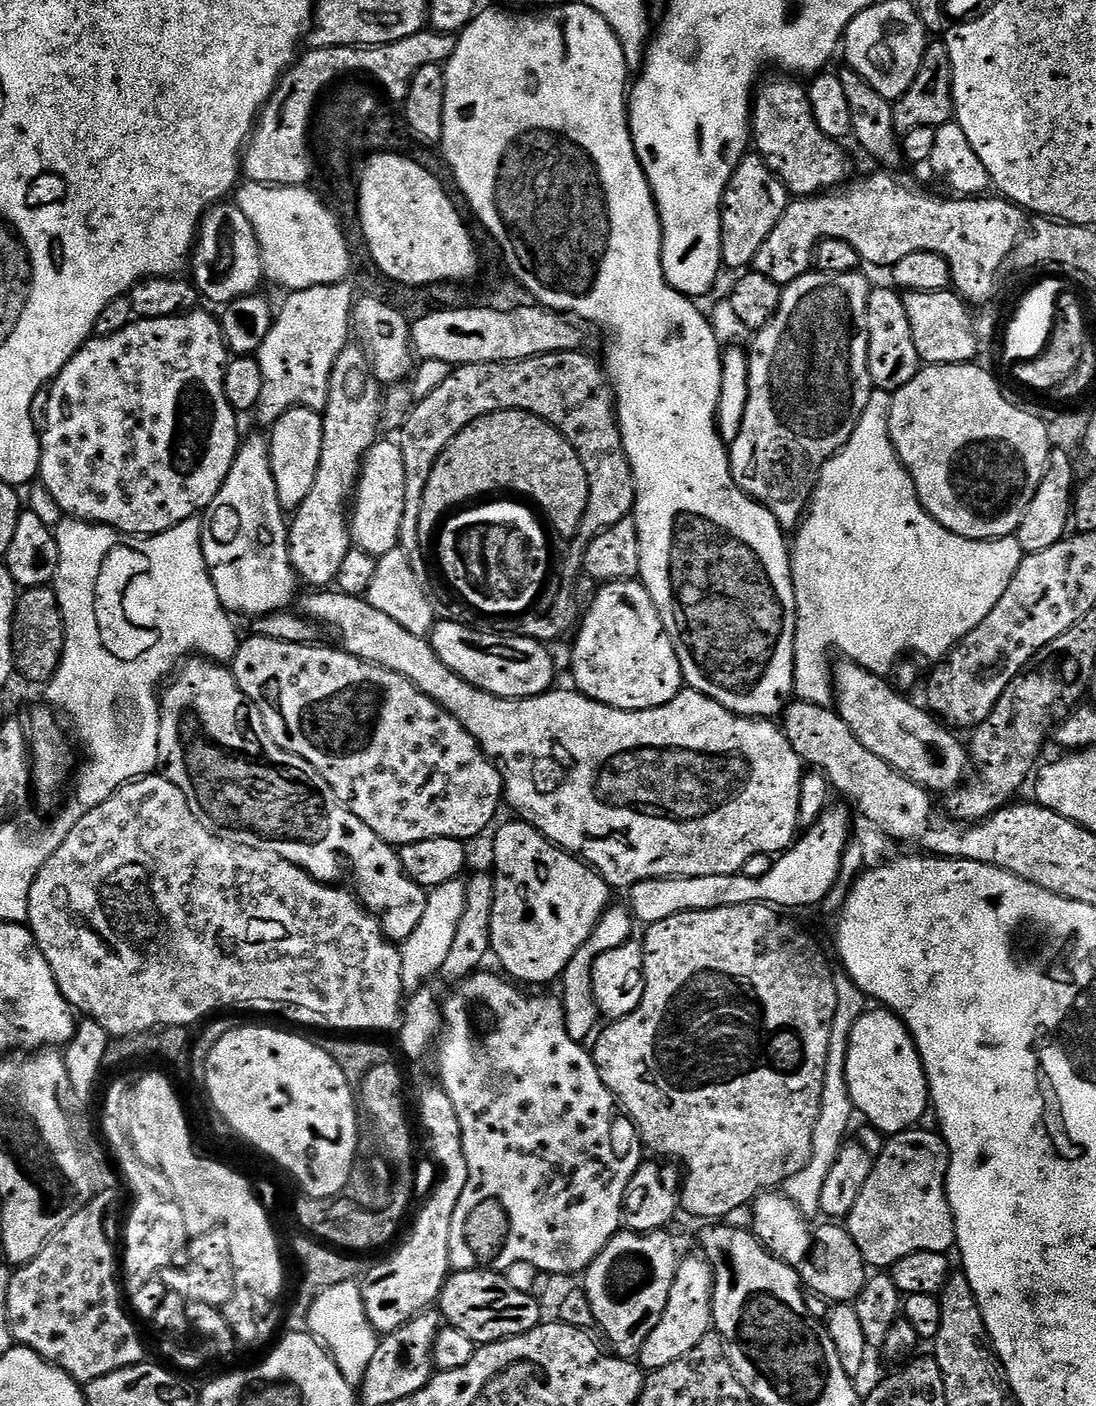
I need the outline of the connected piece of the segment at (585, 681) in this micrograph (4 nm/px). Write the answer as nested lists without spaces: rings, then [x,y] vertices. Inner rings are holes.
[[[639,579],[634,580],[615,580],[609,584],[601,583],[600,588],[596,592],[596,597],[592,600],[592,605],[588,608],[588,613],[579,621],[578,627],[575,629],[576,641],[572,644],[572,680],[575,691],[581,692],[583,696],[588,696],[594,702],[605,704],[611,708],[617,708],[623,712],[641,712],[642,710],[650,710],[658,706],[666,706],[666,702],[670,702],[685,687],[684,675],[682,674],[682,666],[678,662],[678,654],[674,650],[674,646],[670,642],[670,634],[666,634],[662,618],[658,614],[658,610],[654,606],[654,598],[650,598],[648,591],[644,589]]]

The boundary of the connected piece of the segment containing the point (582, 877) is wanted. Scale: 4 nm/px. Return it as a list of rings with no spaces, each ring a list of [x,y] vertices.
[[[520,818],[512,819],[516,820],[495,829],[496,841],[492,844],[492,860],[496,863],[496,872],[494,871],[491,955],[500,959],[501,966],[505,968],[503,971],[513,981],[521,985],[548,984],[551,980],[559,981],[563,977],[570,958],[578,954],[578,950],[590,938],[594,926],[608,911],[610,889],[595,868],[588,867],[583,860],[553,844],[530,822]]]

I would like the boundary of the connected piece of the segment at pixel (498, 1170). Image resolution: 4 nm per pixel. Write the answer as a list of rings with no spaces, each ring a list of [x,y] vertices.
[[[477,970],[465,980],[459,981],[455,985],[456,988],[444,1000],[444,1029],[440,1032],[440,1077],[438,1083],[444,1092],[450,1098],[450,1102],[454,1102],[454,1110],[458,1110],[458,1122],[462,1130],[462,1146],[466,1154],[466,1162],[468,1163],[468,1177],[466,1178],[466,1186],[462,1190],[462,1198],[458,1198],[458,1206],[454,1210],[454,1218],[450,1226],[450,1246],[448,1247],[448,1262],[455,1271],[458,1272],[474,1272],[477,1270],[491,1270],[503,1273],[504,1268],[512,1268],[515,1264],[529,1264],[532,1268],[537,1268],[540,1272],[553,1272],[556,1276],[572,1276],[587,1272],[590,1262],[594,1258],[598,1258],[598,1254],[606,1246],[606,1242],[610,1242],[610,1238],[614,1238],[617,1232],[622,1228],[622,1217],[624,1215],[624,1195],[626,1194],[626,1186],[632,1177],[633,1165],[627,1164],[626,1161],[620,1160],[620,1156],[615,1152],[612,1146],[612,1104],[614,1108],[614,1097],[612,1091],[605,1086],[602,1078],[596,1069],[596,1063],[592,1061],[591,1051],[583,1043],[574,1041],[570,1038],[570,1034],[566,1034],[566,1022],[564,1021],[565,1005],[559,999],[555,1000],[552,996],[527,996],[515,983],[509,982],[503,975],[495,976],[492,972],[484,972],[485,970]]]

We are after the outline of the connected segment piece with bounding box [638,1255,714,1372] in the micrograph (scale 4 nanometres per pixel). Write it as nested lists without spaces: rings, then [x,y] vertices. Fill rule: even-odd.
[[[688,1256],[685,1260],[683,1257],[676,1265],[676,1280],[670,1286],[666,1310],[662,1310],[658,1326],[650,1330],[650,1338],[642,1342],[638,1357],[641,1369],[653,1372],[662,1366],[670,1366],[670,1362],[685,1357],[694,1346],[698,1346],[698,1342],[702,1342],[702,1338],[706,1338],[713,1331],[712,1268],[707,1260],[696,1256]]]

